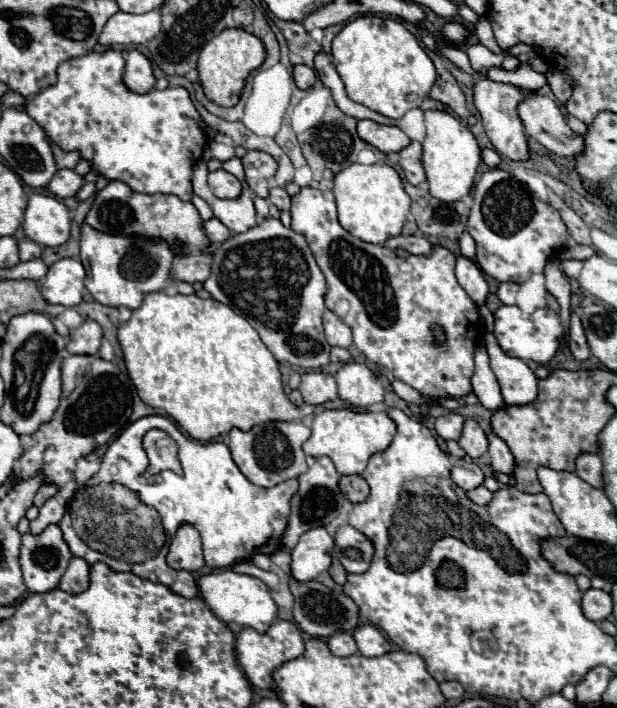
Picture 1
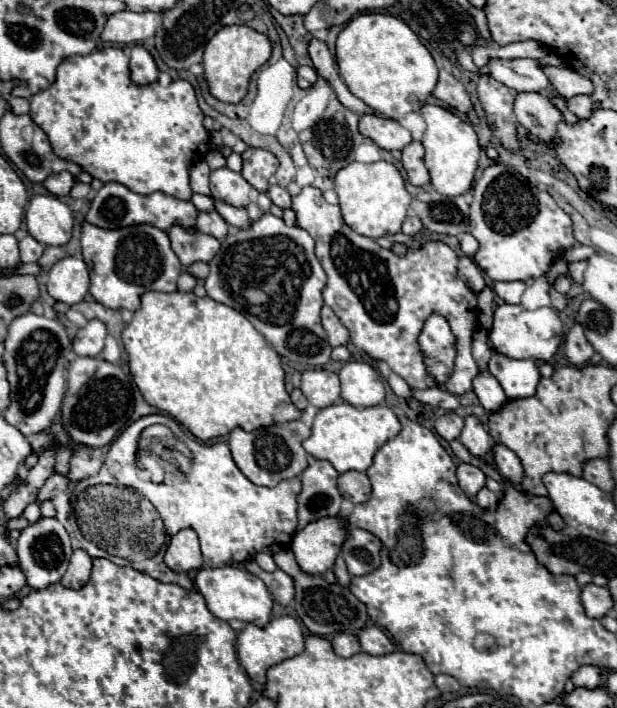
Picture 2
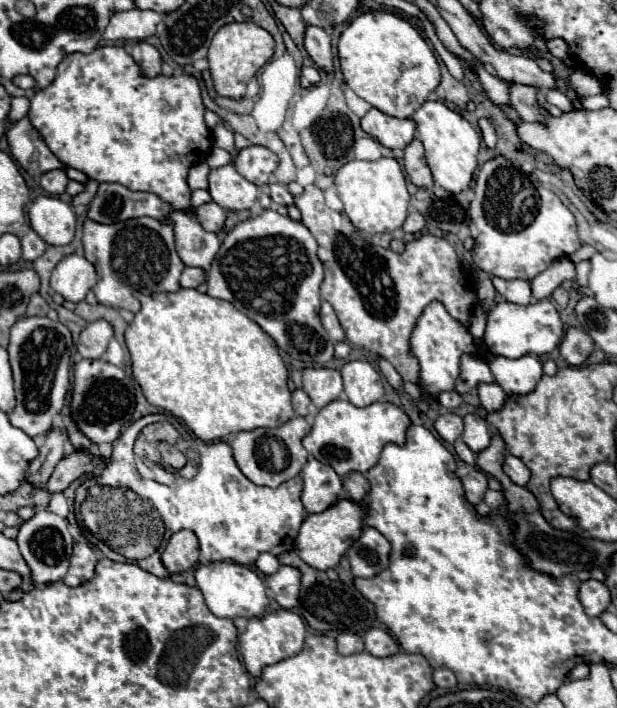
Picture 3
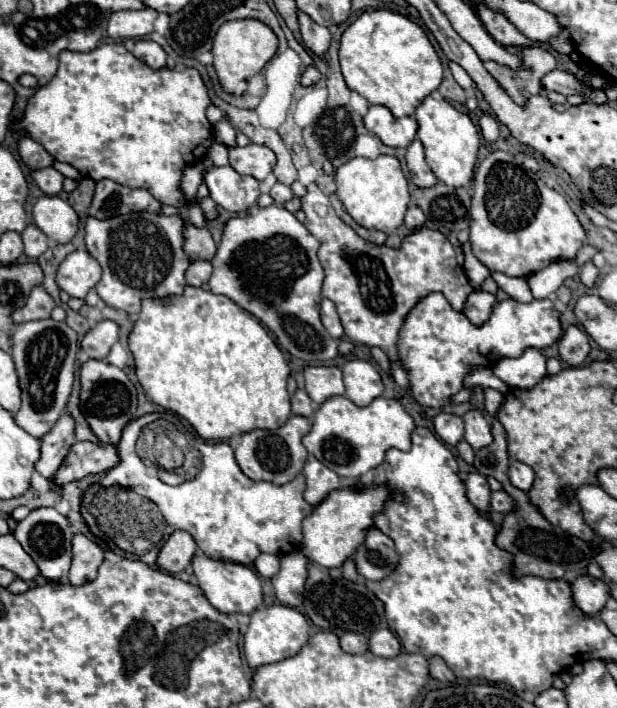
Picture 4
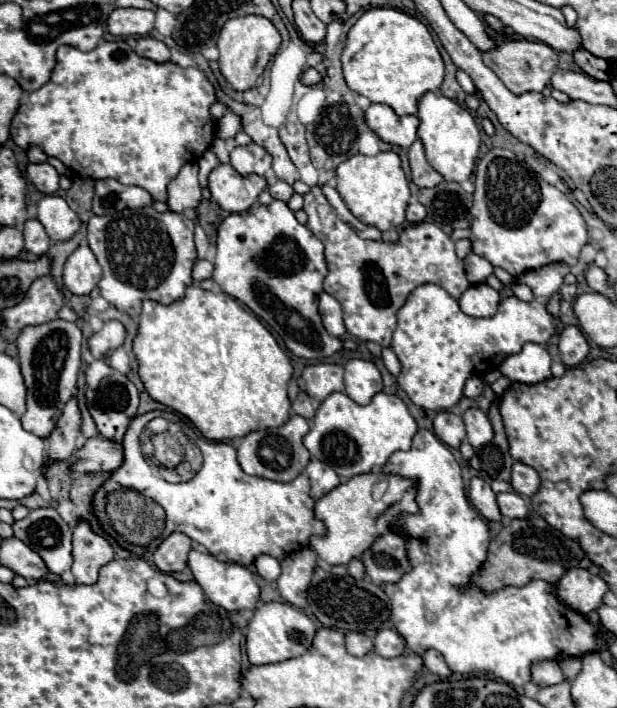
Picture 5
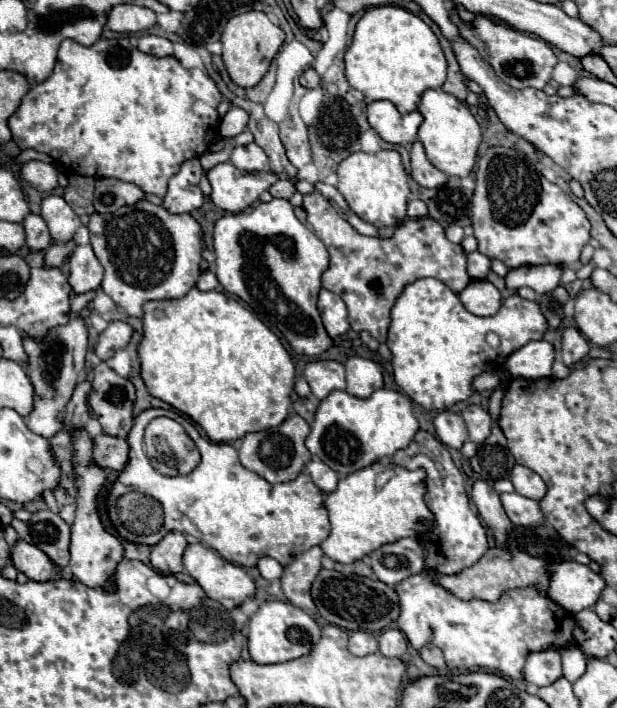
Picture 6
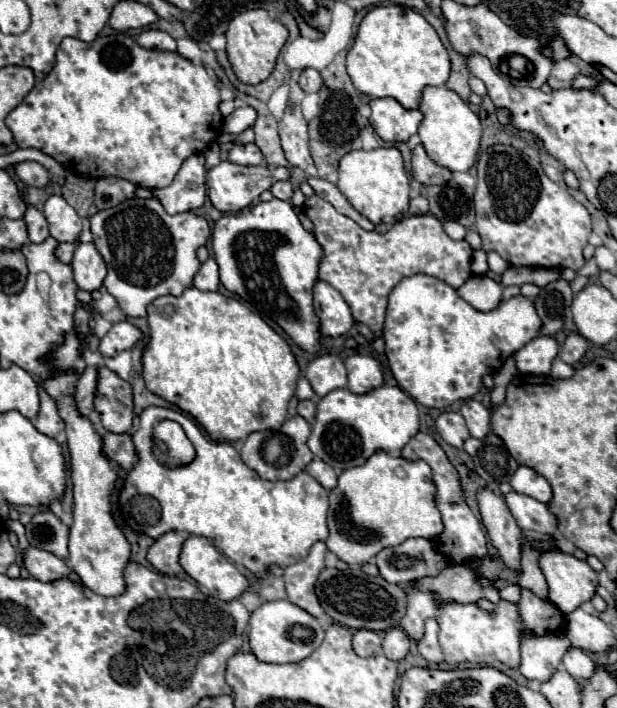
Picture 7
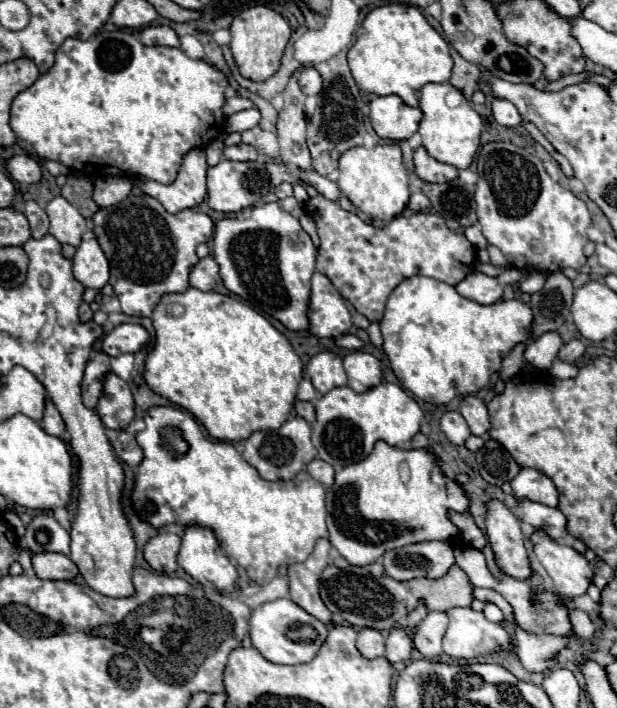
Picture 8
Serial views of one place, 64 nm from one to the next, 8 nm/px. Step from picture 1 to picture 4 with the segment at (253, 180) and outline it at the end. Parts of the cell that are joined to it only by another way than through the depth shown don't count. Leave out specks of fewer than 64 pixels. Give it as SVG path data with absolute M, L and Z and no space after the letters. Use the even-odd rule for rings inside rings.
M248 144L244 148L240 146L230 148L230 166L238 174L248 174L254 176L256 180L264 180L268 172L272 172L274 164L276 164L276 156L266 146Z

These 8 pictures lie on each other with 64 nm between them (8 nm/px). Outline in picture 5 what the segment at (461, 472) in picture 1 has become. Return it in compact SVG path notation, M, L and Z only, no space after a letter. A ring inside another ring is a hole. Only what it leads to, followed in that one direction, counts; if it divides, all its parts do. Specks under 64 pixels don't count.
M474 478L470 482L470 502L478 508L478 512L488 520L488 522L502 522L502 514L496 502L496 494L492 492L490 484L484 482L482 478Z

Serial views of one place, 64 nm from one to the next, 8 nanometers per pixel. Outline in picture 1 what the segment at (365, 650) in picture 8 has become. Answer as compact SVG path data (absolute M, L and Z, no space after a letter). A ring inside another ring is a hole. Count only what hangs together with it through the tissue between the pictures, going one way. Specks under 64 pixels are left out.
M346 632L330 636L328 638L328 648L334 656L354 656L354 654L358 654L358 648L356 648L356 642L354 642L352 634L346 634Z

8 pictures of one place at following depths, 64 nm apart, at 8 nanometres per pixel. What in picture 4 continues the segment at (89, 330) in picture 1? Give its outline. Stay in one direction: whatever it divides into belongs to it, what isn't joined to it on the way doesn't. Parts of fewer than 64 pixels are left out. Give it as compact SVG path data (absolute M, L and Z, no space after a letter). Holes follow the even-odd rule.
M102 320L98 322L96 328L92 328L84 338L82 338L82 350L96 360L104 360L110 352L110 348L118 342L118 324L112 320Z

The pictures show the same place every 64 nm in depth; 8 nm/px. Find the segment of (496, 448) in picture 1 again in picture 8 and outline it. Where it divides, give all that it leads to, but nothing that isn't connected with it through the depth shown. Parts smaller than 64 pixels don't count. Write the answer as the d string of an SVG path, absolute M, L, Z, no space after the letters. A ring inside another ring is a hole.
M522 468L520 474L510 484L512 484L514 496L520 500L526 498L550 508L558 506L558 490L554 482L546 474L534 468Z

